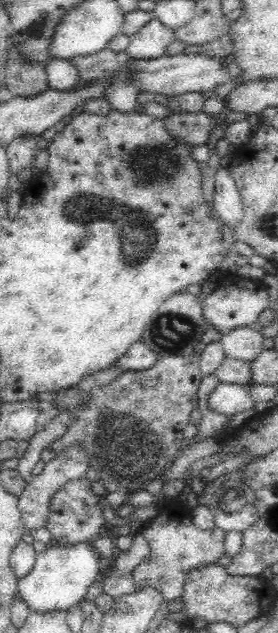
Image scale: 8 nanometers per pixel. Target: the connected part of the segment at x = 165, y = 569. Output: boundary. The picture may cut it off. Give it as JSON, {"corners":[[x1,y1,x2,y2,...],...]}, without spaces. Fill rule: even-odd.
{"corners":[[165,498,162,504,156,505,156,514,148,519,142,536,149,542,151,555,144,559,134,570,135,590,144,586,157,588,164,600,176,600,183,593,190,569,200,565,214,565,214,562,224,554,224,531,214,527,210,530,200,530,191,521,191,509,178,498]]}

